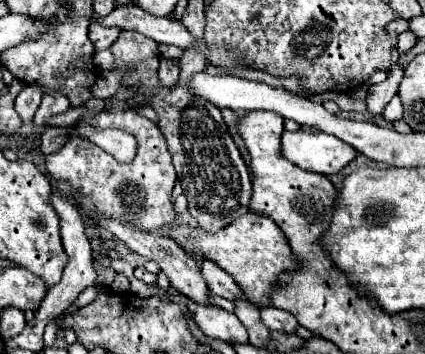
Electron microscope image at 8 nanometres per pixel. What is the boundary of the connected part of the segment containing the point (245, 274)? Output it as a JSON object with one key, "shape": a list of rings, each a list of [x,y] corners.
{"shape":[[[250,211],[216,233],[208,233],[192,225],[172,225],[168,229],[168,237],[178,241],[180,247],[184,247],[192,259],[210,259],[216,265],[224,267],[224,271],[234,277],[244,295],[260,305],[270,305],[268,293],[272,283],[276,281],[276,275],[296,265],[296,261],[292,259],[290,245],[280,227],[270,217],[256,215]]]}

